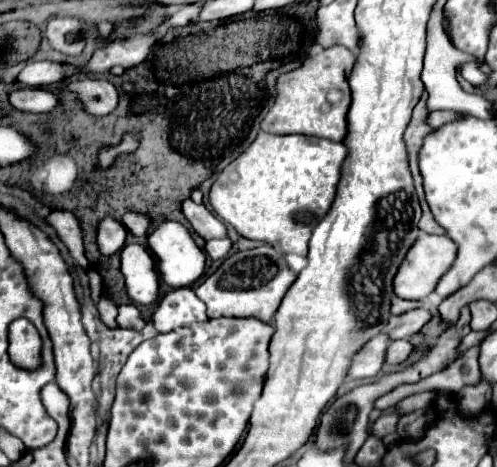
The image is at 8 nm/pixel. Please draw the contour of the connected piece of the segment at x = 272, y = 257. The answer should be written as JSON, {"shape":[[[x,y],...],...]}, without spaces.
{"shape":[[[262,244],[254,250],[238,252],[226,258],[214,274],[210,274],[200,286],[196,286],[194,292],[206,304],[208,318],[258,316],[262,320],[270,320],[294,280],[296,274],[290,272],[284,264],[284,254],[278,252],[278,248]]]}

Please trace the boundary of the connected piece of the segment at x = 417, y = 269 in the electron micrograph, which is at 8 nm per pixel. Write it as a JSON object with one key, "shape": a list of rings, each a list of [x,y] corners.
{"shape":[[[420,234],[398,266],[398,272],[394,276],[394,294],[406,300],[424,300],[434,290],[434,284],[438,282],[442,272],[446,272],[446,268],[450,268],[450,264],[454,262],[454,252],[454,242],[448,236]]]}

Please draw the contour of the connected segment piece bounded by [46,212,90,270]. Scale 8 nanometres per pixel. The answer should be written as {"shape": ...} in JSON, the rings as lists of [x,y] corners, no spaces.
{"shape":[[[52,212],[50,216],[46,216],[46,224],[52,226],[58,234],[58,238],[64,242],[64,246],[68,248],[70,256],[74,258],[74,262],[88,270],[90,264],[84,256],[84,244],[82,244],[82,228],[80,222],[76,220],[74,214],[70,212]]]}

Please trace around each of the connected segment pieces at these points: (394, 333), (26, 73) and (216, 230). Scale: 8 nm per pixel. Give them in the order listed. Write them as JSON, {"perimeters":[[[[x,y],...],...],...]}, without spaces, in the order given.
{"perimeters":[[[[416,308],[412,312],[404,312],[400,316],[390,316],[386,334],[390,340],[400,340],[416,334],[430,320],[430,312],[426,308]]],[[[30,62],[18,76],[22,86],[48,86],[62,80],[62,64],[58,62]]],[[[190,198],[182,202],[182,212],[186,216],[186,220],[190,222],[190,226],[194,228],[196,234],[200,234],[204,240],[212,240],[212,238],[224,238],[226,236],[226,226],[212,216],[206,206],[192,202]]]]}

